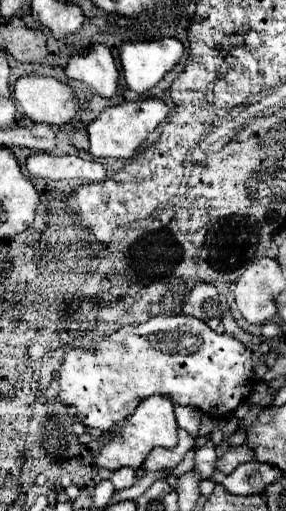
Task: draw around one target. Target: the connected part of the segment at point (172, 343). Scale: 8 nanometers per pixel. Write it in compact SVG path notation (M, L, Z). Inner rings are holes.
M178 314L178 316L154 316L142 324L126 324L122 328L118 328L114 334L106 336L102 342L98 342L96 348L74 348L74 350L68 350L64 354L64 362L60 366L60 400L62 404L74 408L76 416L80 418L80 422L90 428L90 430L100 430L102 434L110 434L114 432L114 428L126 420L130 414L134 414L134 410L138 408L138 404L142 400L146 400L148 396L152 394L168 394L176 404L182 404L182 406L194 406L194 408L200 408L202 412L206 412L208 416L212 418L224 418L228 414L232 414L248 396L250 396L250 390L252 390L252 352L236 338L228 336L228 334L216 334L212 328L208 328L204 322L200 322L198 318L194 316L184 316L184 314Z

